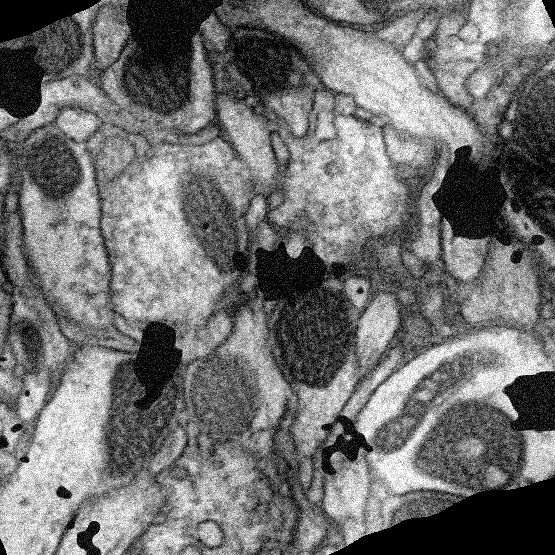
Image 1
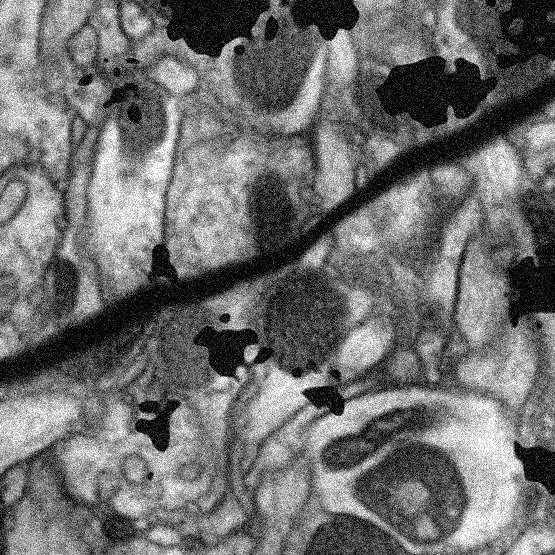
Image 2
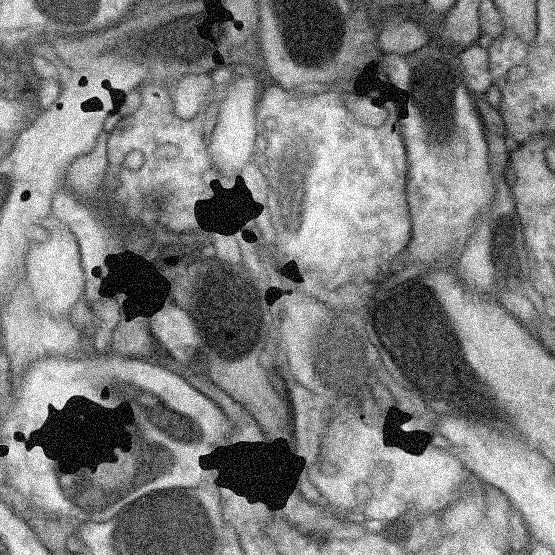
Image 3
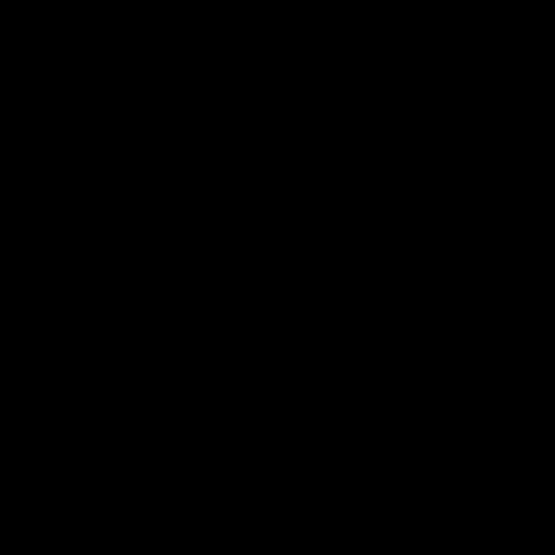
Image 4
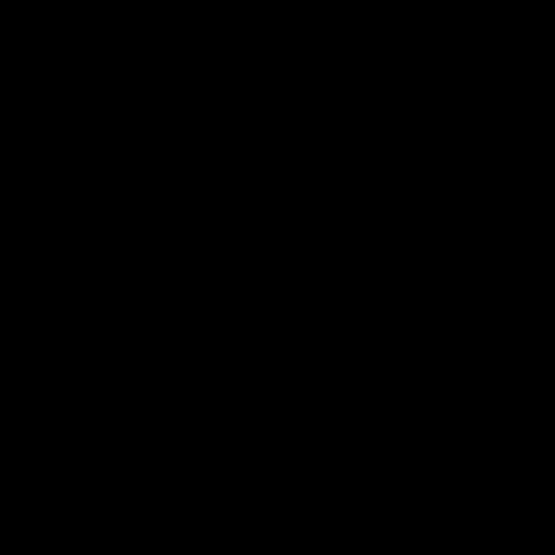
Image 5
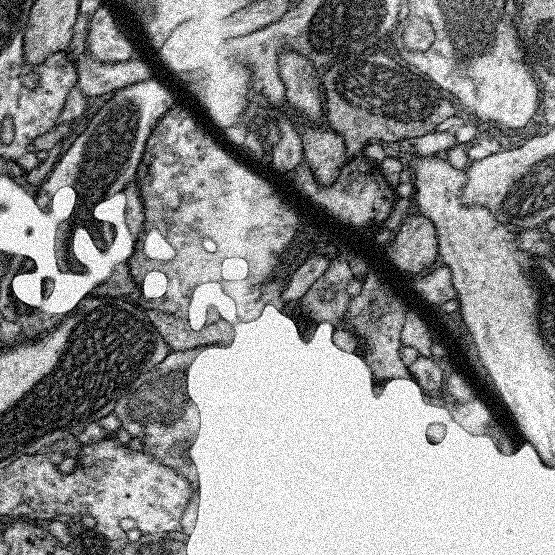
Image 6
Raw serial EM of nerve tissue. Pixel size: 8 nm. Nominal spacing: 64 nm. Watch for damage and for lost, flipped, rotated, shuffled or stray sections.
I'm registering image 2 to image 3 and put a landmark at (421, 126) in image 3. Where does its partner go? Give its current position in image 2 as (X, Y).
(150, 169)

